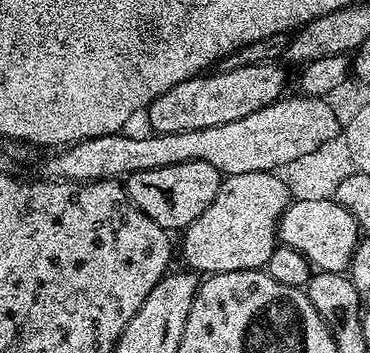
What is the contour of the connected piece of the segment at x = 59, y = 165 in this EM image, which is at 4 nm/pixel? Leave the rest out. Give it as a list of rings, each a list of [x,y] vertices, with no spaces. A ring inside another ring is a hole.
[[[281,96],[280,100],[262,107],[262,111],[253,111],[242,119],[234,119],[234,123],[218,123],[218,127],[202,127],[198,131],[178,131],[177,133],[149,132],[148,137],[127,137],[127,132],[121,131],[102,135],[94,139],[75,142],[61,148],[44,165],[43,176],[48,179],[62,181],[115,181],[127,178],[129,173],[150,171],[158,167],[174,167],[174,163],[190,163],[201,161],[210,163],[224,177],[246,175],[247,173],[267,173],[280,171],[286,163],[294,163],[301,155],[310,155],[322,143],[337,140],[342,129],[342,121],[336,118],[334,110],[328,106],[329,102],[323,97]]]

